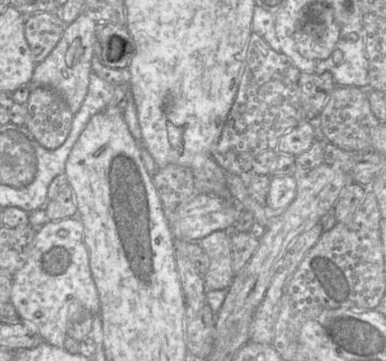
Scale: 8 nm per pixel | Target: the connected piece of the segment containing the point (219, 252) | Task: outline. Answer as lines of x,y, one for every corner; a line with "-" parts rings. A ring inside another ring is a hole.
213,232
198,243
210,259
209,270
204,276
206,290
227,290
235,277
229,232

